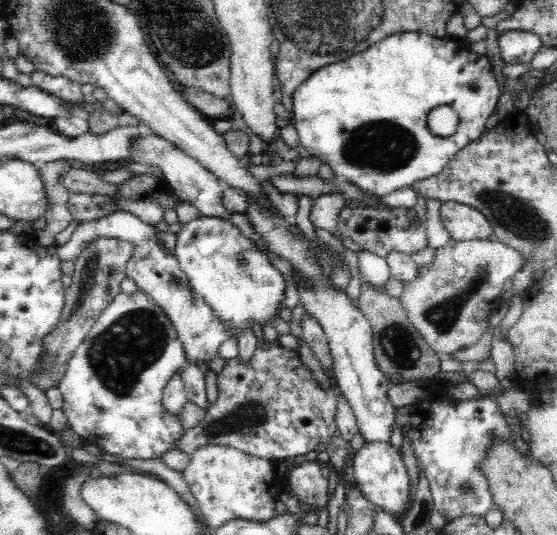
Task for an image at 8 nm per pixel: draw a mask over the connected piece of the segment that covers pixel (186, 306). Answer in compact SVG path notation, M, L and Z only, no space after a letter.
M117 211L106 217L91 222L82 222L72 232L71 239L65 245L56 247L58 256L67 262L74 263L92 241L100 237L112 237L125 242L131 242L135 252L126 263L126 275L131 278L141 293L159 306L171 325L175 328L177 339L183 343L186 364L206 364L218 357L221 342L229 338L227 327L215 319L211 307L203 301L203 297L196 294L189 279L180 270L180 265L171 255L168 255L159 243L157 228L141 221L139 217L127 211Z

